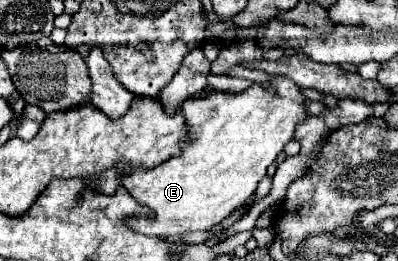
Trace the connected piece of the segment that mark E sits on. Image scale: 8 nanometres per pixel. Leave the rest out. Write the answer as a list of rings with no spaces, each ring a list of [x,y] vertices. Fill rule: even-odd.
[[[271,76],[269,82],[253,84],[251,88],[231,94],[231,92],[211,92],[205,98],[191,98],[183,104],[183,116],[187,126],[187,138],[181,142],[181,154],[169,158],[167,162],[149,168],[129,172],[123,166],[117,166],[117,172],[123,178],[123,186],[127,192],[143,206],[153,212],[153,220],[149,218],[131,218],[129,226],[135,232],[157,236],[157,238],[171,238],[183,236],[187,232],[197,230],[211,230],[221,224],[229,214],[241,208],[253,194],[259,180],[265,178],[267,168],[275,162],[275,158],[283,152],[285,144],[295,138],[295,128],[299,122],[309,118],[305,108],[305,96],[301,88],[289,80],[287,76]]]

